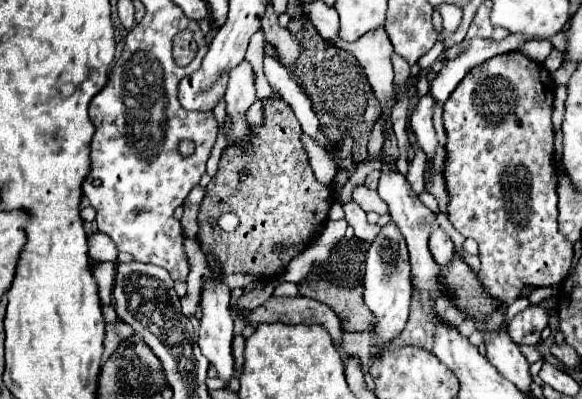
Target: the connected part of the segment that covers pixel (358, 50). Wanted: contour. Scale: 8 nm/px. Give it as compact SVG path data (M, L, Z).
M380 27L372 33L362 35L358 41L354 43L346 43L346 41L338 41L336 47L352 53L360 65L366 71L368 83L376 95L376 99L382 105L382 119L384 119L384 111L388 109L388 103L396 99L394 95L394 69L392 69L392 53L394 47L386 35L386 31Z

